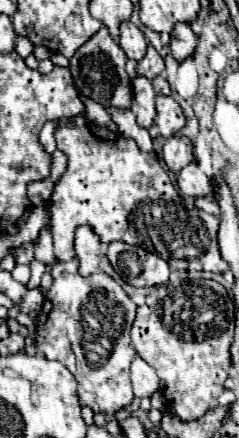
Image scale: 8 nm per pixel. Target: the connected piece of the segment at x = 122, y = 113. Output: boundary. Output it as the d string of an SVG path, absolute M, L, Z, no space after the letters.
M107 108L107 112L111 114L113 122L117 124L121 136L135 140L137 146L139 146L143 152L151 152L151 150L153 150L153 140L151 140L151 136L149 136L147 128L143 128L143 126L137 124L135 114L133 114L131 110L113 110L113 108Z

